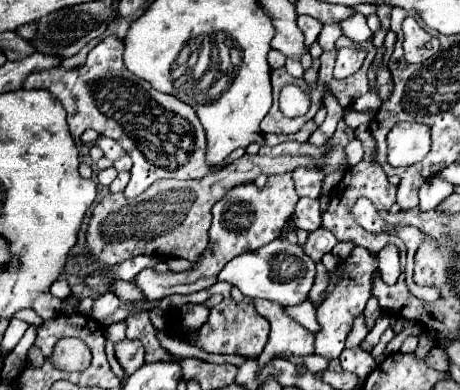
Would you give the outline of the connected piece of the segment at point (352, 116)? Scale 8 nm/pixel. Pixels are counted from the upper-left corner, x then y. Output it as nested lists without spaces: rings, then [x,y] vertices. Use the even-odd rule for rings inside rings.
[[[347,112],[345,116],[343,116],[343,120],[345,120],[345,124],[351,128],[351,130],[355,130],[359,124],[369,124],[371,122],[371,118],[373,118],[373,112]]]

